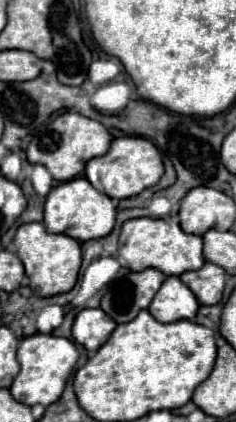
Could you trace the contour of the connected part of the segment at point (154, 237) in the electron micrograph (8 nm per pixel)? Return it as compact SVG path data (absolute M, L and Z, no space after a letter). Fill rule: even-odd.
M133 218L121 228L117 259L122 267L133 272L157 268L165 276L181 276L183 272L197 270L205 264L203 238L183 232L177 218Z

